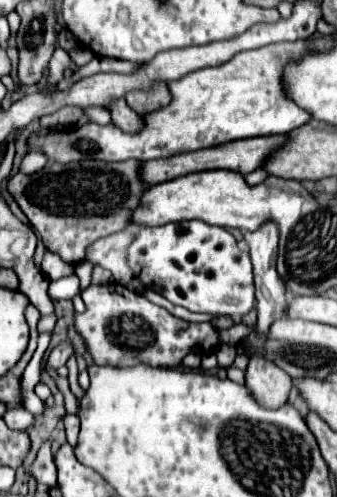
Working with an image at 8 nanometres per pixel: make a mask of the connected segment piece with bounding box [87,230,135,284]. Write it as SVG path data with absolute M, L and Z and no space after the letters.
M123 230L117 234L111 234L103 240L97 240L91 246L91 252L87 252L87 260L95 266L101 266L109 270L117 282L127 284L133 278L133 272L127 264L127 248L135 240L133 230Z

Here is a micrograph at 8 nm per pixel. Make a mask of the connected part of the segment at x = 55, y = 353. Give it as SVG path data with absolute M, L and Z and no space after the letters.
M65 340L65 342L61 342L59 346L55 346L55 348L51 350L47 362L49 362L51 368L57 370L57 368L63 366L73 354L75 354L75 346L73 346L73 342L71 342L71 340Z

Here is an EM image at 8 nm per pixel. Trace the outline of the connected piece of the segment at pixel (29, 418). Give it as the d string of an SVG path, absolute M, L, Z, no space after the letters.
M25 408L5 412L3 420L5 420L5 424L7 424L11 430L17 430L17 432L29 432L29 430L31 430L31 426L35 424L33 414L31 414L31 412L27 412Z

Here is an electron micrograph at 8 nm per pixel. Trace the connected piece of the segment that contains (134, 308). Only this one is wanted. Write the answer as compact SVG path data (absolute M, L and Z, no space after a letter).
M117 282L95 286L81 292L87 312L75 314L75 326L87 342L87 348L99 366L127 366L135 362L151 366L177 368L193 350L209 354L219 348L219 330L211 322L193 324L171 316L165 308L149 302L143 294L135 294Z

